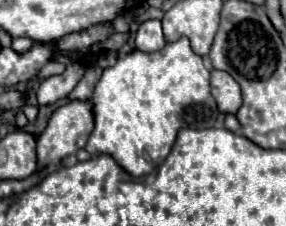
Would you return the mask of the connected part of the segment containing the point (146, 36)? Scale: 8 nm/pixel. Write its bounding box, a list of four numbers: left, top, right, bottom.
[136,20,166,52]

